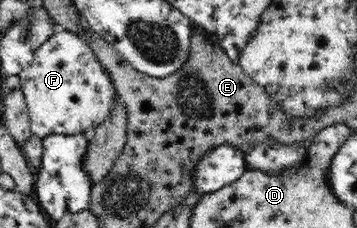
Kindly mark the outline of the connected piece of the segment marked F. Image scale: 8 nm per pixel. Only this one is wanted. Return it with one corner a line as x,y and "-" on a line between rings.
63,28
56,29
56,32
34,51
33,61
17,75
21,82
19,88
27,102
31,131
41,139
48,134
80,132
90,135
92,130
109,115
111,99
117,94
111,77
106,76
103,64
98,60
88,41

